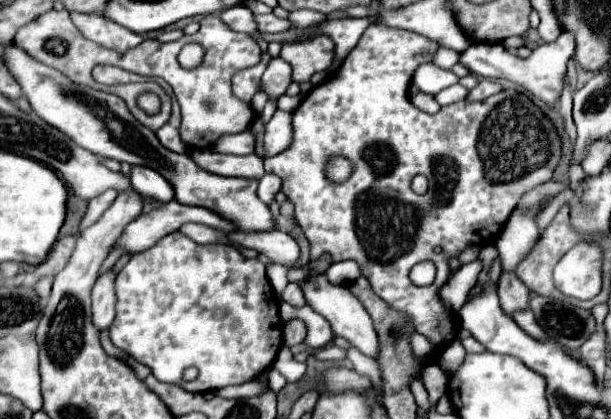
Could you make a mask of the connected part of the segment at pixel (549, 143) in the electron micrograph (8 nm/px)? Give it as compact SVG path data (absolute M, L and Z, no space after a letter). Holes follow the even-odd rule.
M371 24L343 60L337 76L315 86L305 96L305 102L291 112L291 146L265 160L265 172L277 174L283 180L283 192L295 204L295 217L279 215L277 228L286 233L293 232L299 222L311 244L311 260L325 254L333 262L355 260L361 266L363 276L369 278L373 292L387 304L391 302L391 308L405 308L413 318L417 332L427 336L435 350L453 342L459 330L457 318L443 310L437 296L439 286L449 278L449 260L469 246L483 248L485 244L495 244L493 238L497 238L521 196L531 188L549 182L561 162L561 136L557 128L539 106L513 88L501 90L481 102L461 100L443 106L433 116L417 110L407 96L408 88L414 71L421 64L432 63L437 48L439 44L435 40L417 32ZM333 154L341 154L355 164L355 172L343 184L331 184L325 178L325 162ZM417 174L429 178L429 192L423 196L411 190L411 180ZM441 240L455 240L455 248L435 254L433 248L441 246ZM423 260L431 260L437 268L437 278L431 286L415 286L409 280L409 270Z

